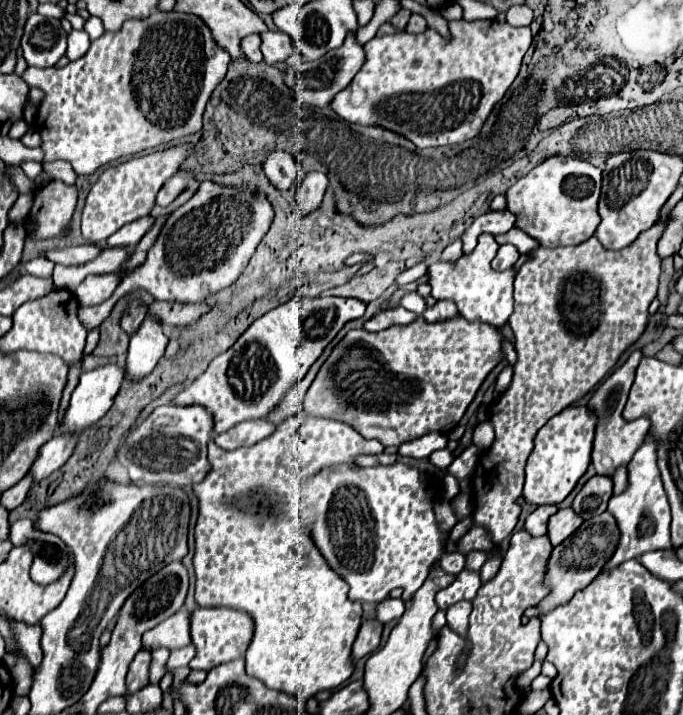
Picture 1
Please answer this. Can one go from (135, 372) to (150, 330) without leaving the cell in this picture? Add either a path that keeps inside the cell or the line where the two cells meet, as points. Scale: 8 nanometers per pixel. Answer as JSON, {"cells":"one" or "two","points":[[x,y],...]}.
{"cells":"one","points":[[143,349]]}

